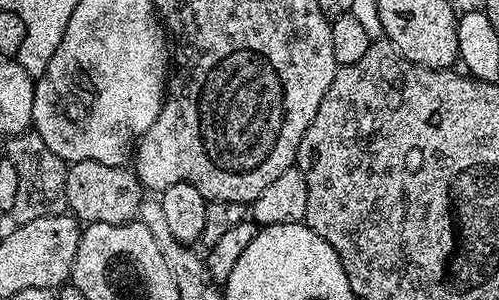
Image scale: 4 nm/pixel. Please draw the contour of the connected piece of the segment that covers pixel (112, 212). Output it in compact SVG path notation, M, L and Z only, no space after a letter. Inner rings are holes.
M77 161L67 168L65 181L67 211L84 224L104 223L121 225L130 223L139 214L145 198L145 188L134 170L126 166L101 165L101 161Z

